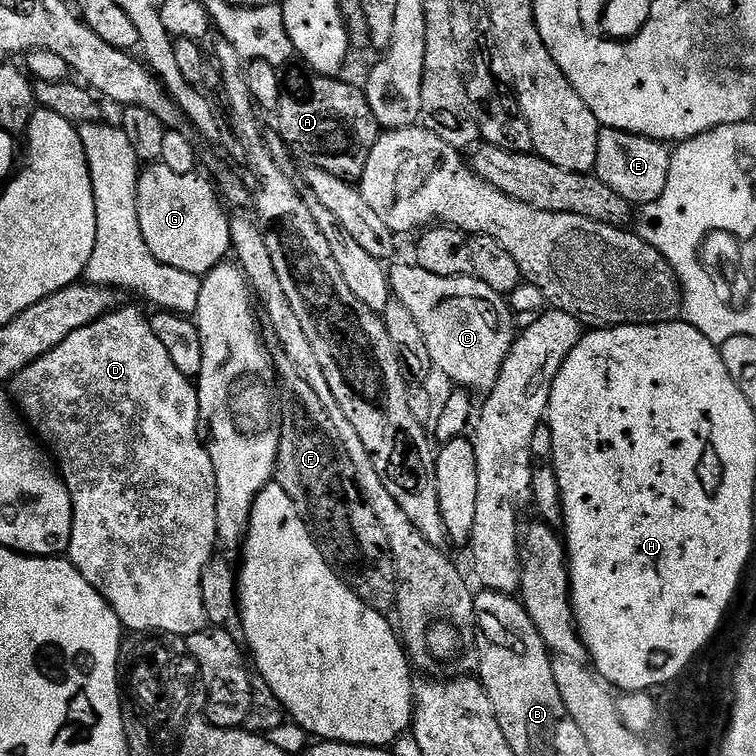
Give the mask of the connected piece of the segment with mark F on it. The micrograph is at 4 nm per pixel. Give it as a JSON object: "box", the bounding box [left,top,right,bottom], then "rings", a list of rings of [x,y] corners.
{"box":[275,379,396,614],"rings":[[[293,379],[292,401],[282,408],[282,423],[280,425],[280,445],[276,459],[275,483],[290,494],[297,508],[306,517],[312,537],[316,539],[318,550],[324,556],[324,561],[335,568],[339,576],[374,610],[385,614],[391,613],[396,606],[396,567],[390,554],[390,542],[386,538],[386,530],[382,530],[382,522],[374,514],[374,510],[364,500],[360,492],[360,483],[356,480],[354,462],[350,462],[350,454],[346,454],[346,446],[334,430],[334,422],[330,422],[330,414],[326,414],[326,406],[306,386],[302,379]]]}

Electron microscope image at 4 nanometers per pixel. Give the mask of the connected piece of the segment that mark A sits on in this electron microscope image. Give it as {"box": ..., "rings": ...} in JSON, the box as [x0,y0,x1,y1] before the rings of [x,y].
{"box":[274,62,382,181],"rings":[[[292,62],[283,69],[280,81],[280,101],[274,113],[279,136],[288,144],[293,153],[296,152],[305,161],[305,165],[321,168],[334,174],[339,180],[359,181],[366,170],[367,159],[374,150],[376,140],[382,133],[380,123],[368,105],[368,98],[363,88],[348,85],[335,76],[319,76],[313,68],[300,62]]]}

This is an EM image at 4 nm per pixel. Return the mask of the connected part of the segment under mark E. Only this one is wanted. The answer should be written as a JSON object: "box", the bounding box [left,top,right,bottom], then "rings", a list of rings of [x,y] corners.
{"box":[594,127,672,206],"rings":[[[601,127],[598,138],[598,158],[594,175],[610,190],[622,194],[634,206],[643,206],[657,200],[666,190],[670,162],[672,161],[669,149],[661,141],[651,140],[626,130]]]}

